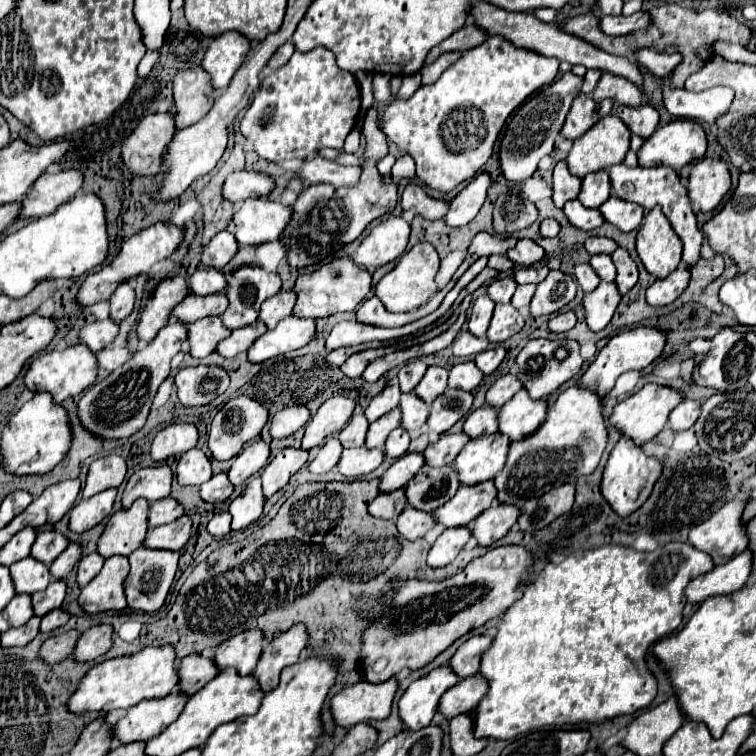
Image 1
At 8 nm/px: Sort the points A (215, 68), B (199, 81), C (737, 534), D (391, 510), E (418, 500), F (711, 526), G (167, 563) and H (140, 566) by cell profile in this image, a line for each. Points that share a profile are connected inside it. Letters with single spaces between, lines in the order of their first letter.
A
B
C F
D
E
G H

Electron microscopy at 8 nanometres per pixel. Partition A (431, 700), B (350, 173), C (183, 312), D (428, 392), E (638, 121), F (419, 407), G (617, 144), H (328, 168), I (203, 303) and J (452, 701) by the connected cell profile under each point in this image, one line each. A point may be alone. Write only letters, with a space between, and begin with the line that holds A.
A
B H
C I
D
E
F
G
J

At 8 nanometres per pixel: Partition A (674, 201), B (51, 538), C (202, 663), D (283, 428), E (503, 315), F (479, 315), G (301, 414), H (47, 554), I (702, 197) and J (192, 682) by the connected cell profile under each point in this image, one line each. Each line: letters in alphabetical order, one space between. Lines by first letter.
A
B H
C J
D G
E
F
I

